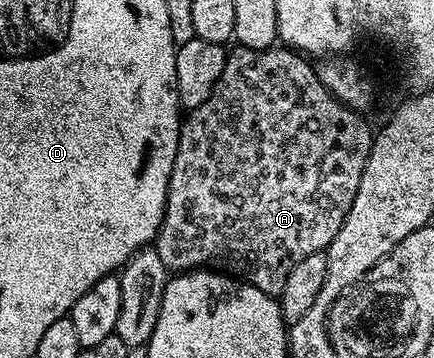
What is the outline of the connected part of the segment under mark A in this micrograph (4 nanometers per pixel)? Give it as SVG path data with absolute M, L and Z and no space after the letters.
M241 46L235 49L235 52L231 51L227 55L224 74L220 74L213 92L200 106L189 109L187 116L190 117L181 121L176 162L172 166L168 182L166 209L158 231L157 243L186 244L187 269L202 270L209 266L214 270L225 270L229 275L256 286L256 290L264 290L264 294L276 298L284 290L284 282L288 274L292 274L292 268L310 254L325 253L332 238L336 238L336 230L340 230L352 206L352 198L356 198L356 190L360 190L360 178L364 174L372 143L372 128L370 132L369 126L358 117L361 115L355 109L342 104L326 89L324 82L320 82L315 65L305 55L285 46L266 48L262 52Z

